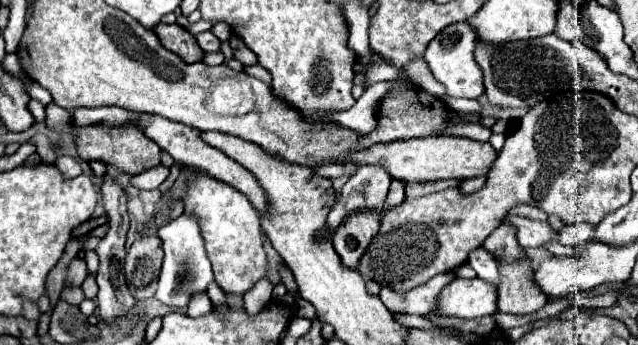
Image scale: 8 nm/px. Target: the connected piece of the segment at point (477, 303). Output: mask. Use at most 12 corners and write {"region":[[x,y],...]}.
{"region":[[456,279],[438,299],[440,315],[474,319],[498,311],[498,289]]}

